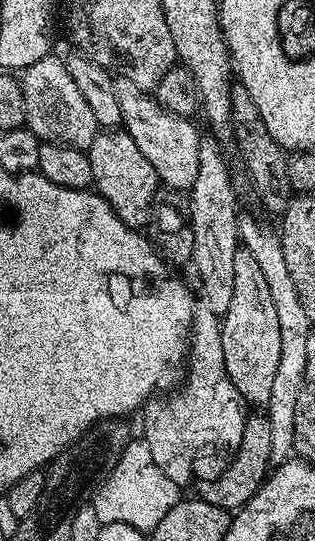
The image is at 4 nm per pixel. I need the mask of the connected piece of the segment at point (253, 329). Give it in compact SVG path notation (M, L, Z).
M239 247L234 255L232 302L228 302L228 310L220 317L220 323L220 346L224 348L224 370L230 387L247 405L269 405L272 381L276 379L276 369L280 366L280 321L276 318L276 306L272 303L268 282L264 282L264 274L247 248Z

